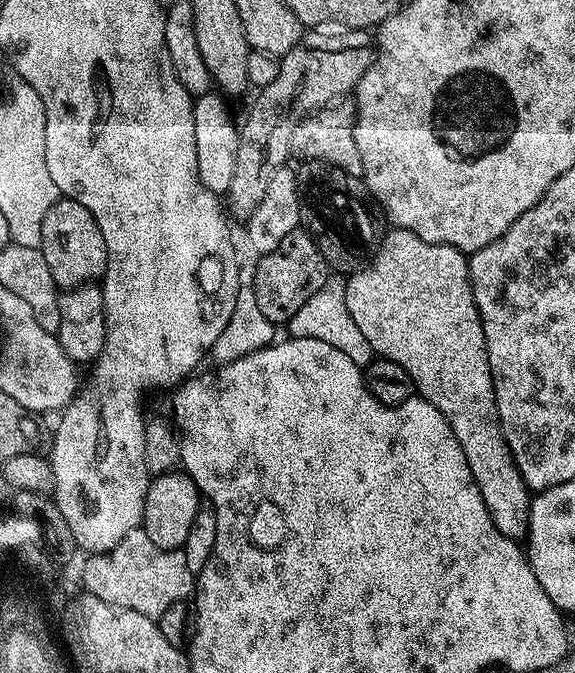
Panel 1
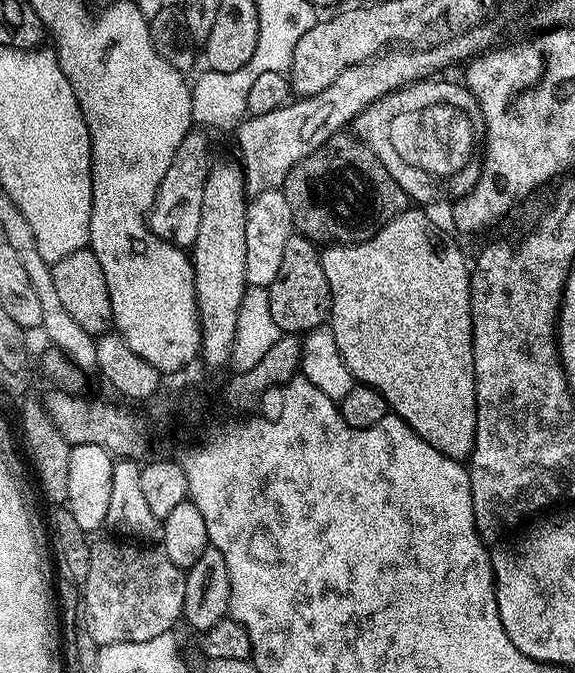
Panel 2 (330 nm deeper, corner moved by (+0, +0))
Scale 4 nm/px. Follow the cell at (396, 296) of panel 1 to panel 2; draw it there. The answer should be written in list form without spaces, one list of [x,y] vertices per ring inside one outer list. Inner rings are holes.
[[[412,206],[398,213],[389,224],[381,224],[369,240],[361,244],[336,244],[332,242],[320,253],[322,270],[326,273],[326,282],[332,295],[332,310],[330,327],[334,334],[334,342],[338,342],[338,350],[350,370],[353,381],[370,386],[386,398],[389,409],[395,415],[401,416],[434,450],[446,454],[451,460],[467,461],[472,454],[474,434],[476,433],[476,375],[474,374],[474,350],[472,349],[472,311],[470,310],[470,290],[472,277],[470,275],[470,260],[464,257],[464,252],[427,216],[427,211]]]

